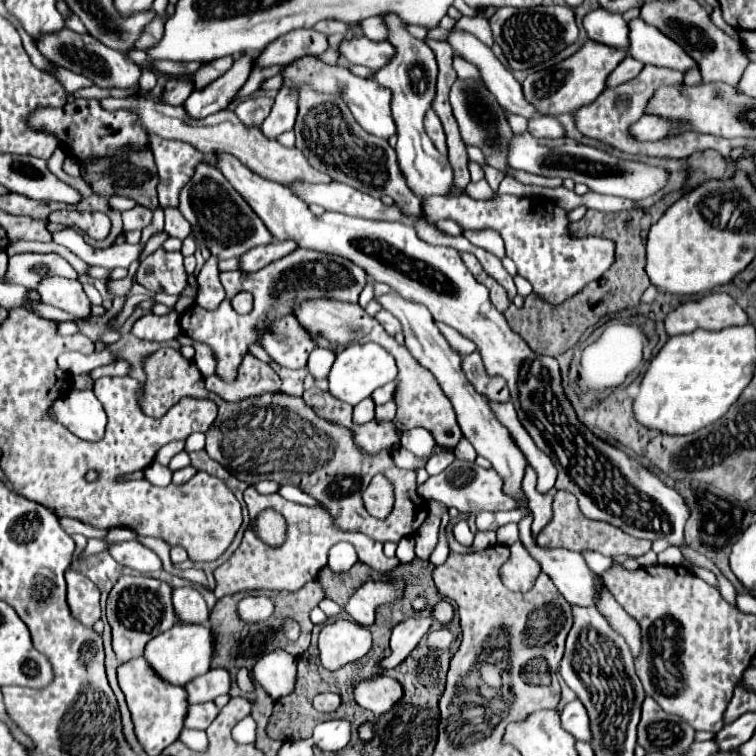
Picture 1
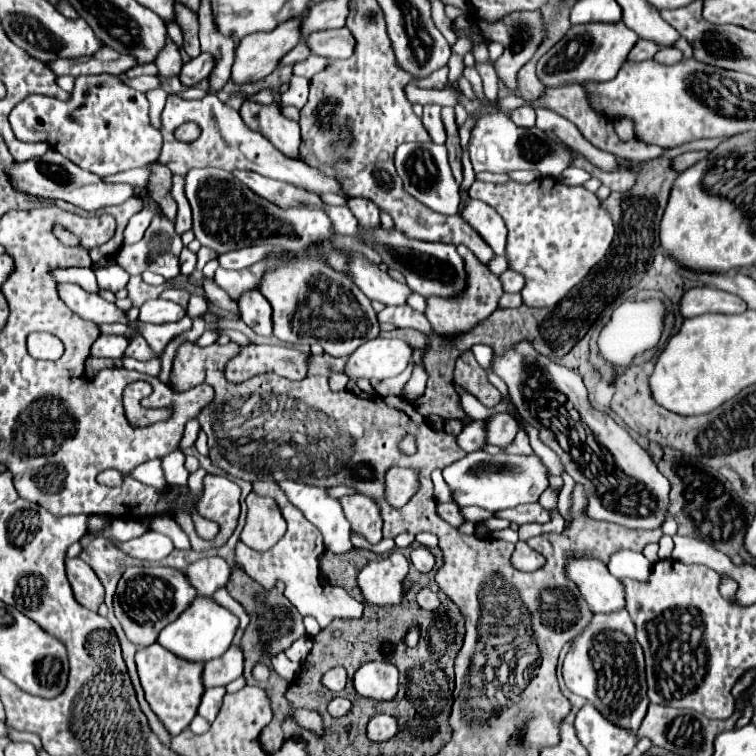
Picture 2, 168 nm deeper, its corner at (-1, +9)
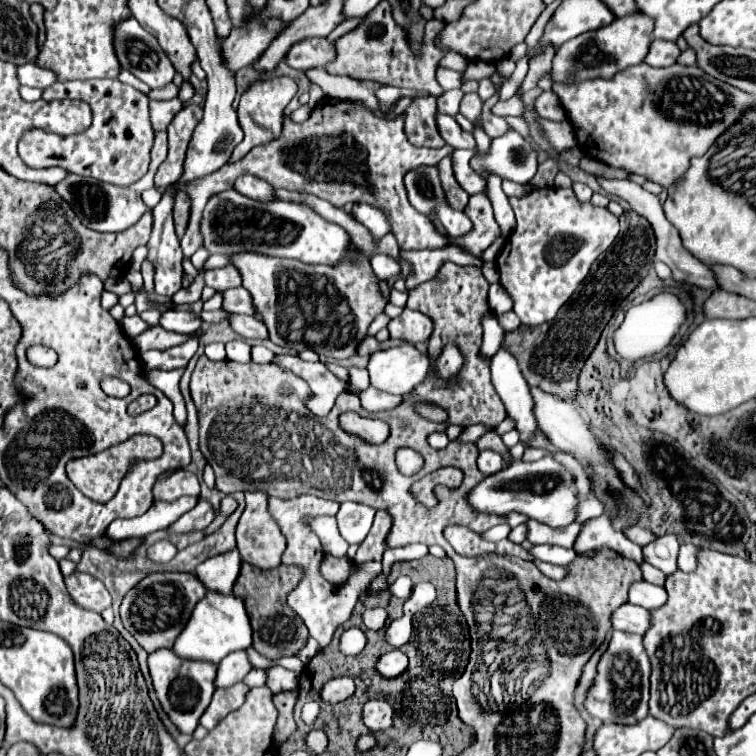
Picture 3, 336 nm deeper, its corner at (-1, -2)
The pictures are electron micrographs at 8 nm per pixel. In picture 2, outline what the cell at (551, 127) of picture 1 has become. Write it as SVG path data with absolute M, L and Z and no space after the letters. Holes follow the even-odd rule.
M519 107L511 113L511 119L515 121L515 125L533 127L535 125L535 109L533 107Z

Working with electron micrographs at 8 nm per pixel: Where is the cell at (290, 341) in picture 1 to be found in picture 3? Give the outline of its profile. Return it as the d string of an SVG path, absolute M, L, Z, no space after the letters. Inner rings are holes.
M243 286L223 290L221 296L223 296L223 306L221 306L223 310L227 310L231 314L251 314L251 316L255 316L251 296Z

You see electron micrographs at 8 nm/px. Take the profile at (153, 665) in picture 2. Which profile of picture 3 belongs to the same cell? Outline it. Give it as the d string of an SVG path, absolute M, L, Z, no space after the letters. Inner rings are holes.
M163 648L163 650L155 650L149 656L149 670L151 670L153 686L163 710L169 714L169 718L181 732L193 734L201 714L209 706L211 696L215 692L217 664L207 664L205 660L183 660L175 656L173 650Z

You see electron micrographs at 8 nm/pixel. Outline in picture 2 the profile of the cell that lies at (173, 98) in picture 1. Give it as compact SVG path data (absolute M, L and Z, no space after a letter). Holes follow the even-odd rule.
M201 53L197 59L191 59L181 69L181 75L179 75L181 77L181 83L185 87L195 87L199 81L203 81L211 73L213 63L215 63L213 57L207 55L207 53Z

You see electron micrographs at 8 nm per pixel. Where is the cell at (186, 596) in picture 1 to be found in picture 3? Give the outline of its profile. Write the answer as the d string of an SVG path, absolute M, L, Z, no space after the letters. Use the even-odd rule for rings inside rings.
M235 548L235 550L217 554L213 558L207 558L205 562L201 562L197 566L197 576L207 586L207 590L229 594L239 576L241 562L243 560L239 556L239 550Z

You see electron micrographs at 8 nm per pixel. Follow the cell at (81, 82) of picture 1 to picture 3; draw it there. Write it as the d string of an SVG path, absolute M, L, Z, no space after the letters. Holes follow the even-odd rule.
M173 98L173 100L167 100L167 102L151 100L151 122L153 122L153 128L155 130L165 130L167 124L179 112L179 108L183 108L179 98Z

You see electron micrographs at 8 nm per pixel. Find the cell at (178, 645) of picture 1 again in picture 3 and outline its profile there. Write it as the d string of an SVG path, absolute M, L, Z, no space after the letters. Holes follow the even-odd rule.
M207 592L203 600L197 602L185 630L175 640L175 654L187 660L207 660L219 664L227 654L235 650L245 650L251 646L251 622L245 610L243 598L235 594L219 594Z

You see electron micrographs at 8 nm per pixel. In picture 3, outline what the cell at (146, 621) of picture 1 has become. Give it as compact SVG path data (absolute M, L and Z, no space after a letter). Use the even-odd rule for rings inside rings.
M155 572L141 580L121 604L123 626L151 654L159 648L173 648L175 638L185 628L195 604L207 592L205 584L193 572Z

